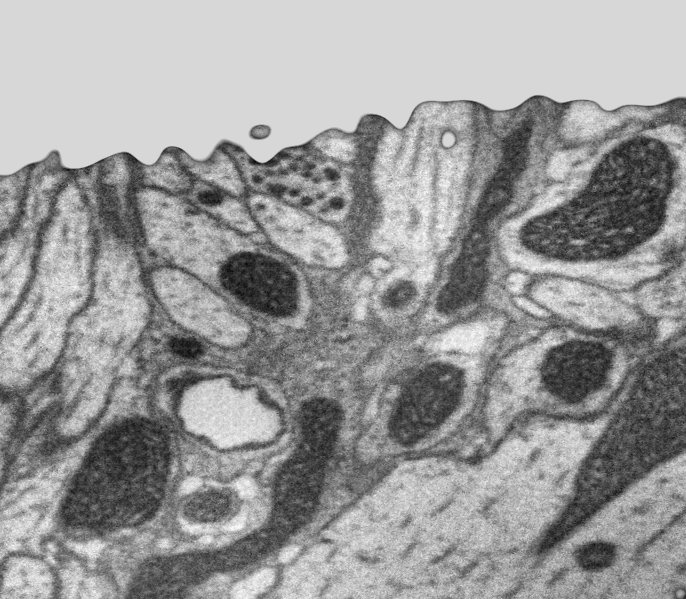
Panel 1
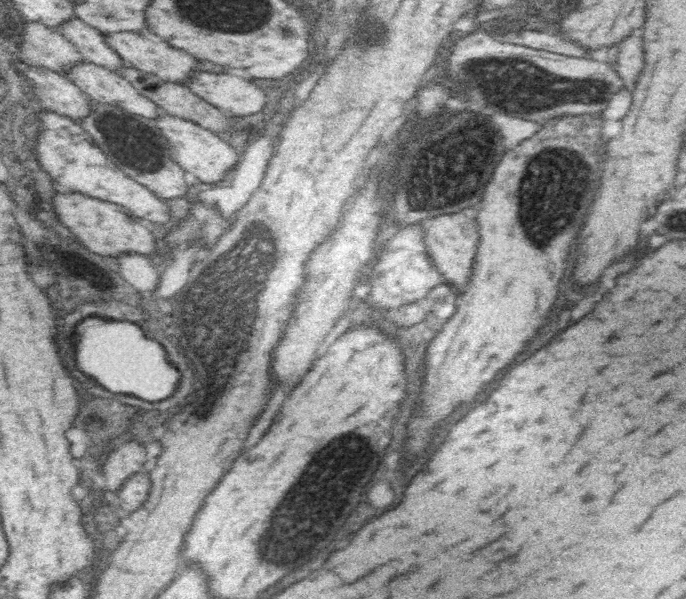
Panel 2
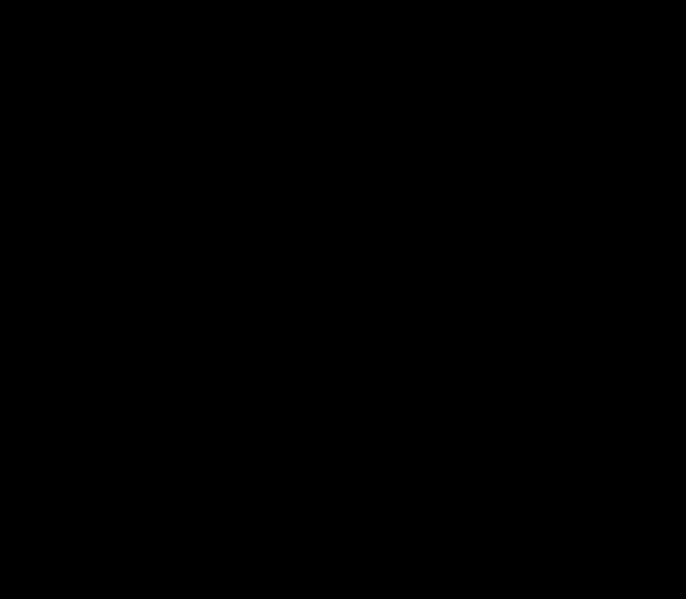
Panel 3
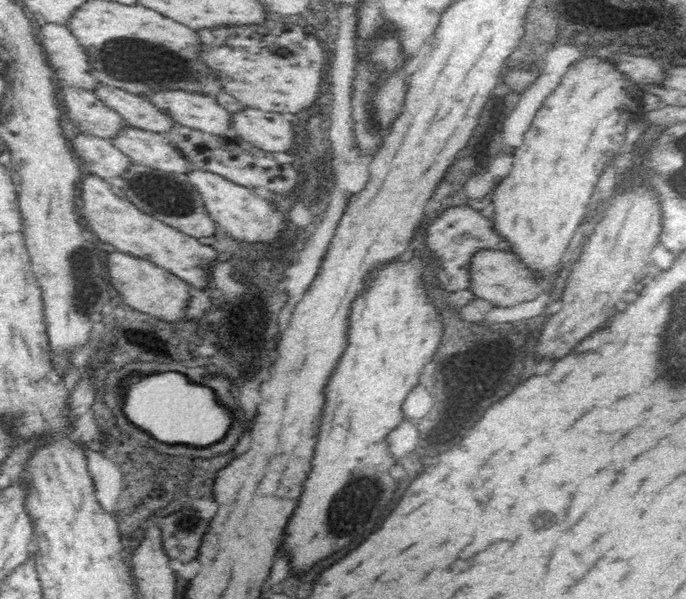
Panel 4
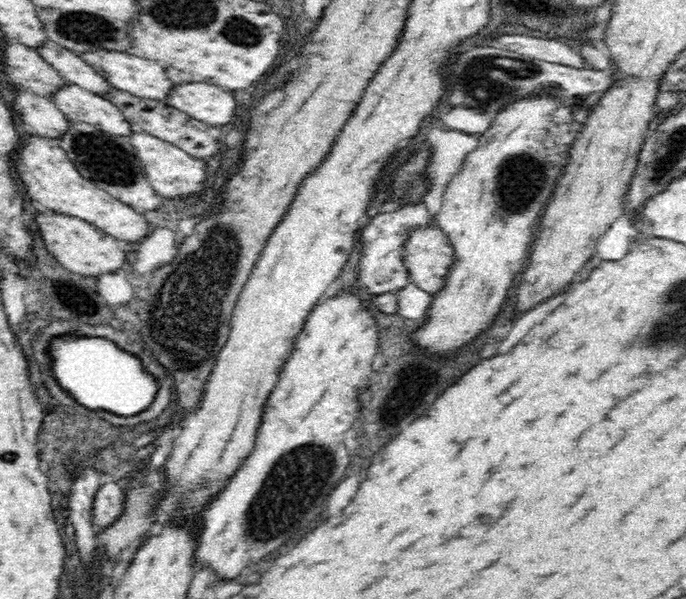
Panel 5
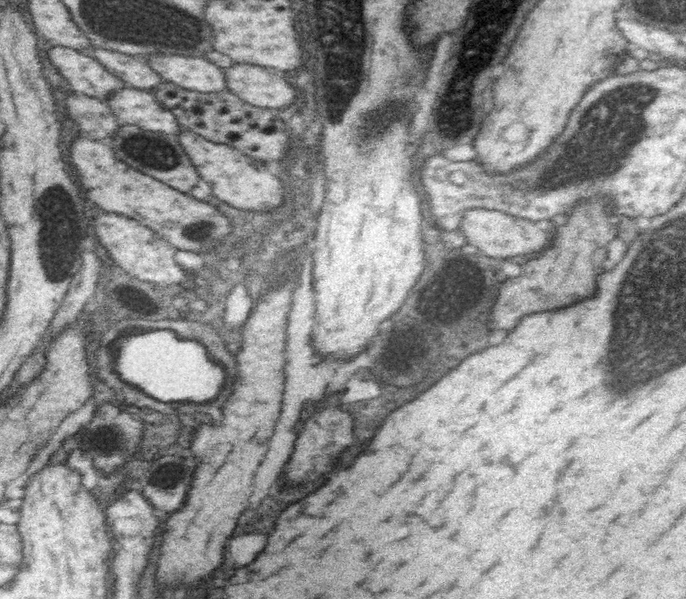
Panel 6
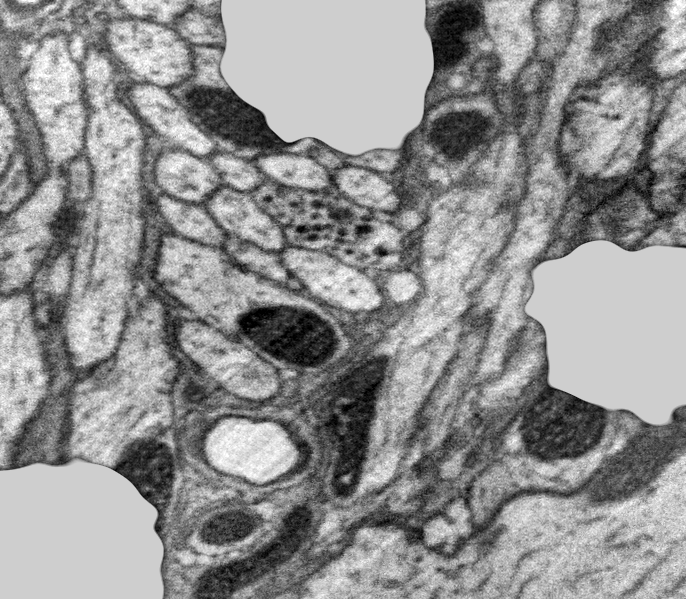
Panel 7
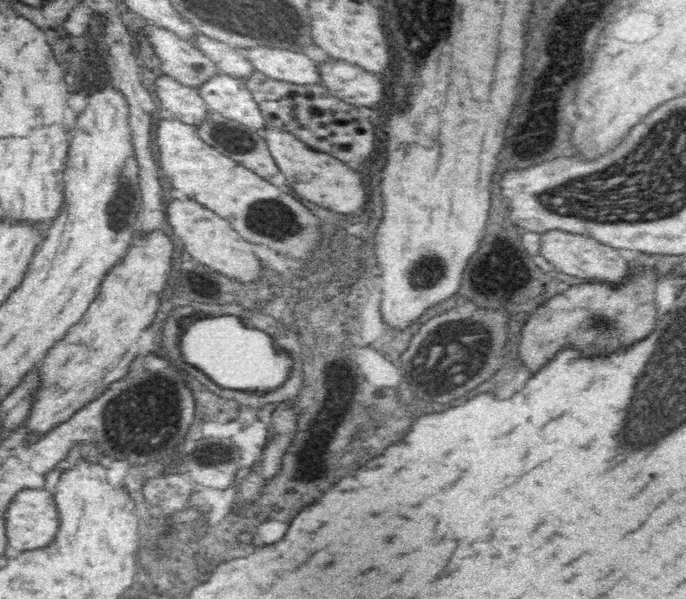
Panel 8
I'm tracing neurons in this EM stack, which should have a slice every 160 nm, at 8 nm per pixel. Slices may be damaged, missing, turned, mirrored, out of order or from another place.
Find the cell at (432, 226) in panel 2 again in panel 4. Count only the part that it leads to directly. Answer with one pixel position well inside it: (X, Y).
(500, 278)

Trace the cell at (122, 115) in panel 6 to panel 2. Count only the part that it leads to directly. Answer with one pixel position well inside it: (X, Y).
(102, 85)

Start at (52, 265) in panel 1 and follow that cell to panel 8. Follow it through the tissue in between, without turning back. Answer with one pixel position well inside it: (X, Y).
(91, 234)

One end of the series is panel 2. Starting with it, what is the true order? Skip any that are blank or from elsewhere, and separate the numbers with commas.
2, 5, 4, 6, 8, 1, 7

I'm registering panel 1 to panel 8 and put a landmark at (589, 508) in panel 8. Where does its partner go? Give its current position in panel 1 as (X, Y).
(568, 543)

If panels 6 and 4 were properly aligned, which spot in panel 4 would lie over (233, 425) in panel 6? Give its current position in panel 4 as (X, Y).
(261, 478)

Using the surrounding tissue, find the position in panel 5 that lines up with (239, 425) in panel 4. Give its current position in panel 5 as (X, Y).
(184, 405)

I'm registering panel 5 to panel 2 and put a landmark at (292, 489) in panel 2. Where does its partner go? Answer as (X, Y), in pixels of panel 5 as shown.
(251, 491)

